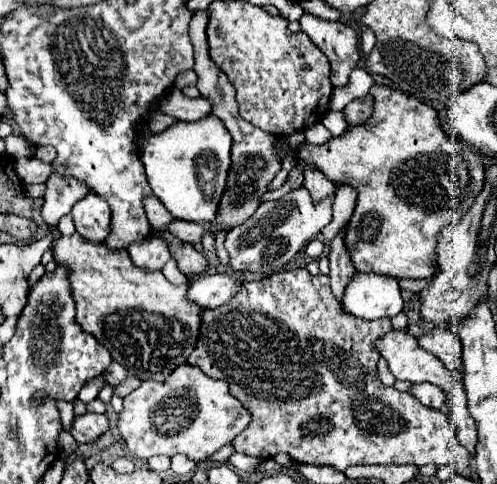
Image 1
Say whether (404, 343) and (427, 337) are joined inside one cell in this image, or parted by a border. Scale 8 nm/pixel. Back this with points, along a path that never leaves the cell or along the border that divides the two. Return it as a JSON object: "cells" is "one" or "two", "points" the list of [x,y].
{"cells":"two","points":[[417,340],[424,350],[437,354],[448,367],[448,370],[463,375]]}

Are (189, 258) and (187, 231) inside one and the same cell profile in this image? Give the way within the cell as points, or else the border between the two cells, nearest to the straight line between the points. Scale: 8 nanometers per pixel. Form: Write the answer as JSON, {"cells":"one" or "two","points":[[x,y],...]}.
{"cells":"two","points":[[167,229],[168,232],[172,234],[172,236],[178,237],[180,240],[183,240],[184,242],[194,245]]}

